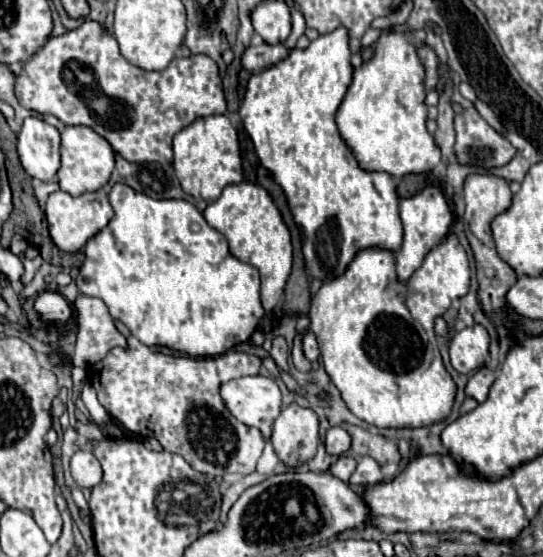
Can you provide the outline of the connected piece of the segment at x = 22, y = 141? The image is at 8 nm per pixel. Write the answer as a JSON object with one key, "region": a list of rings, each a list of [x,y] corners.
{"region":[[[27,118],[19,132],[19,160],[31,178],[53,180],[59,170],[59,130],[41,118]]]}

